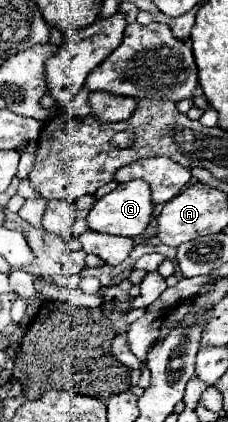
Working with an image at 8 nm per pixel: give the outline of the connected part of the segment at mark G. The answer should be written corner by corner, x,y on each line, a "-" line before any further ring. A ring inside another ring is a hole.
144,180
124,182
118,184
114,192
100,198
88,214
88,228
104,234
118,234
118,236
138,236
146,230
152,220
152,196
150,186

